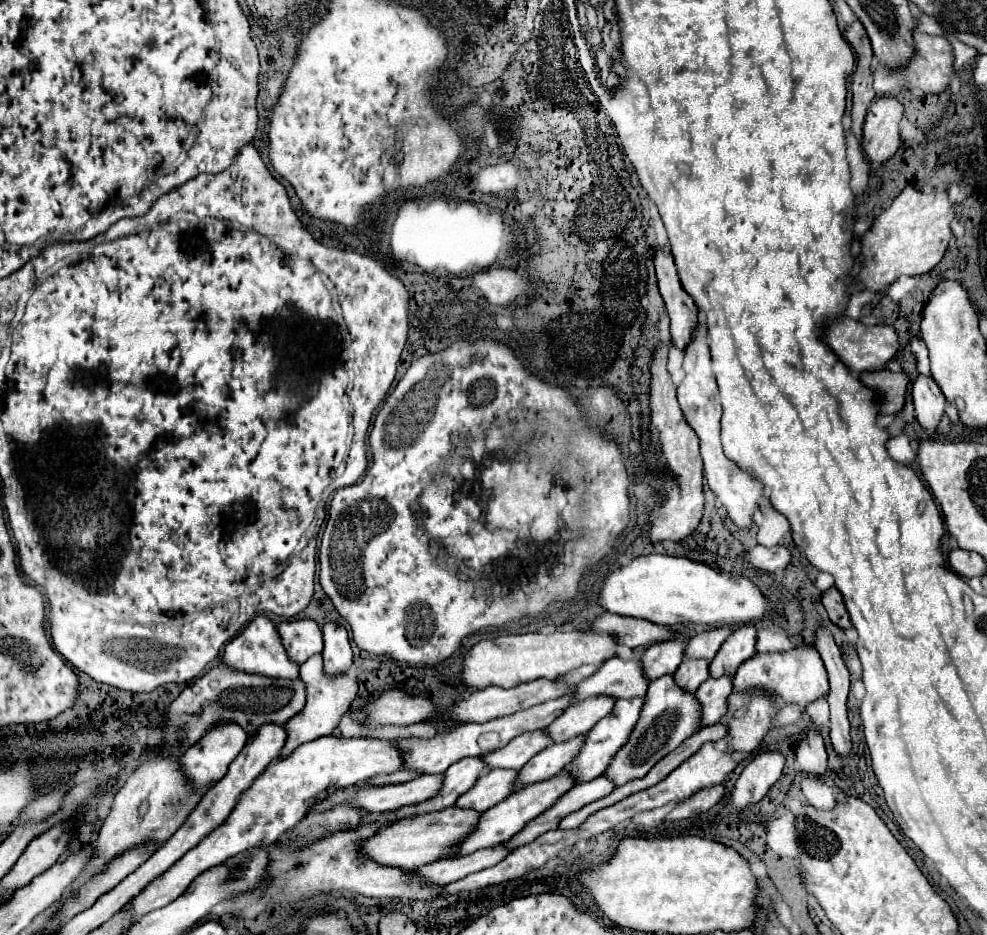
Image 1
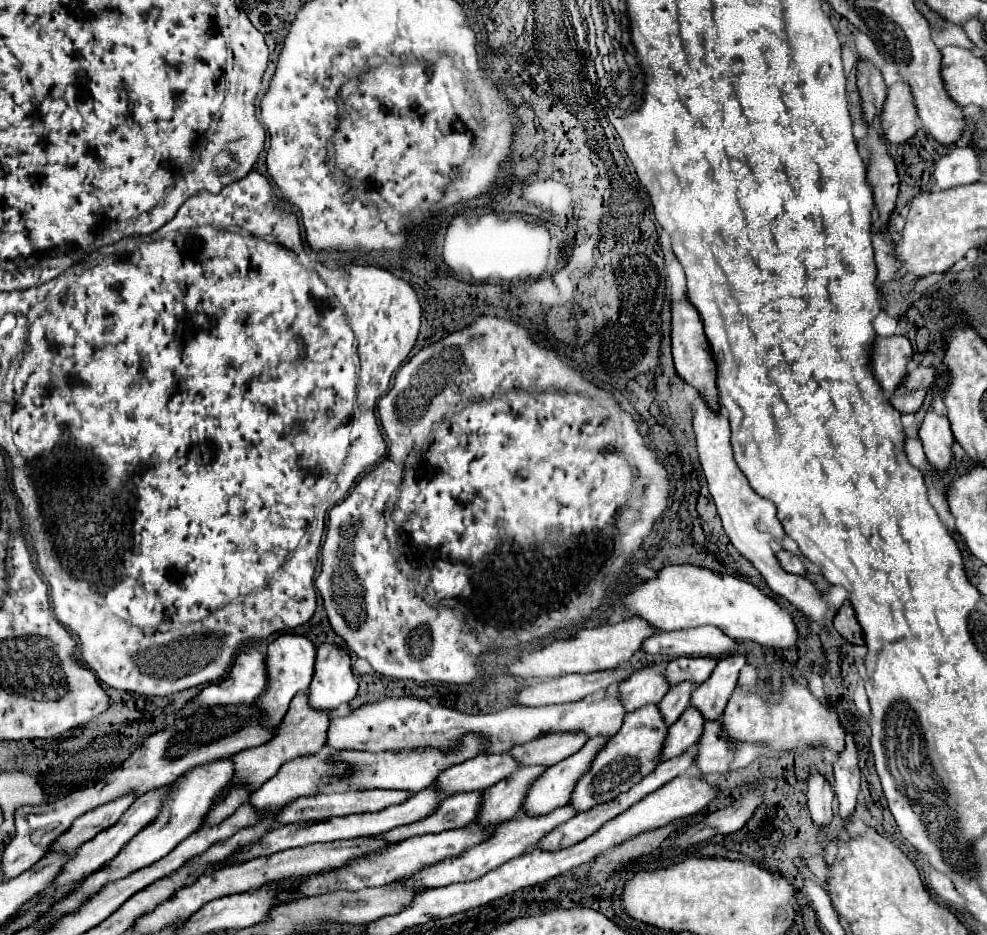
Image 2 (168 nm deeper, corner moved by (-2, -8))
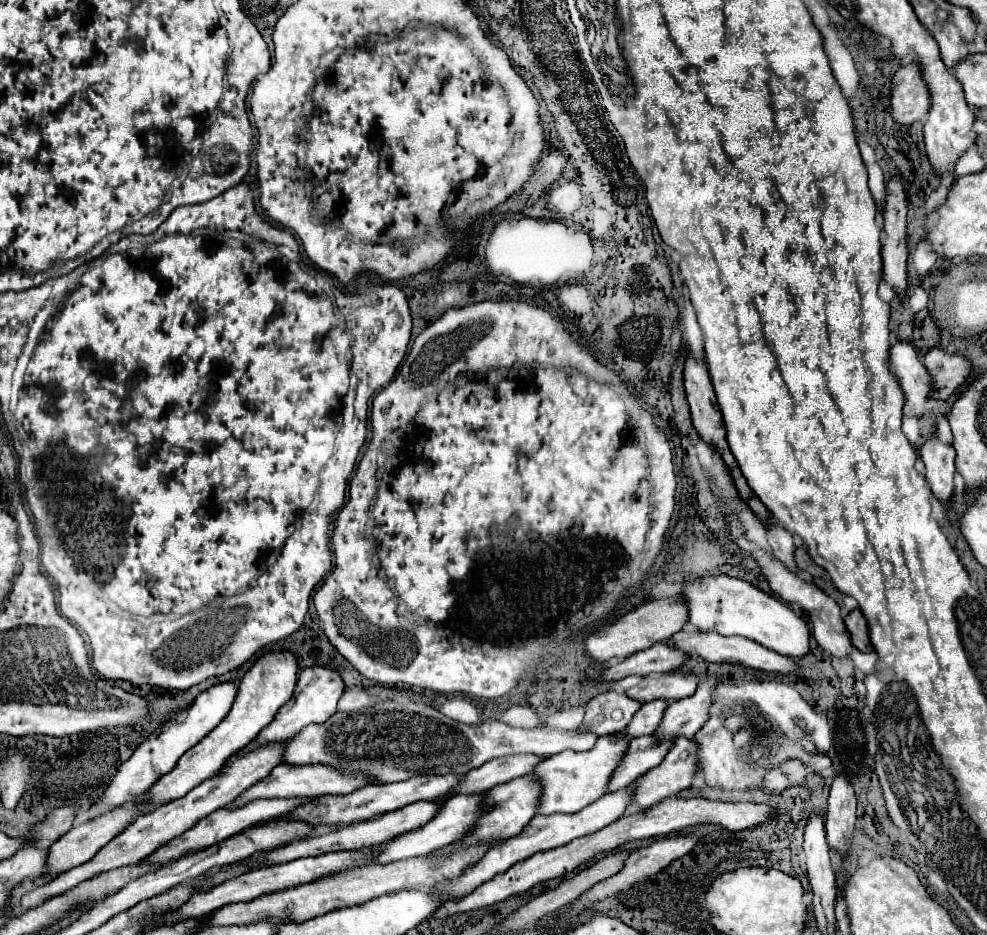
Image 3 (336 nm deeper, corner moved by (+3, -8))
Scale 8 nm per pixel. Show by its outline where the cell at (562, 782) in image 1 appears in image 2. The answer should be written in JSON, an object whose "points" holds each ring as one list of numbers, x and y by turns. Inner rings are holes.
{"points":[[469,825,463,829,451,829,451,831,443,831,437,835,421,835,421,837,411,837,405,841,399,841,395,845,391,845,391,849,387,849,387,853,383,853,383,857,371,857,371,861,355,861,355,865,349,865,347,869,341,869,339,873,319,873,319,875,309,875,309,879,301,885,301,891,305,897,311,895,321,895,321,893,329,893,335,889,351,889,351,891,359,891,365,887,377,887,377,885,389,885,401,879,409,879,415,873,423,871,425,867,431,867,435,863,441,863,445,859,453,859,459,857,461,853,465,853,467,849,487,841,495,829,499,825]]}

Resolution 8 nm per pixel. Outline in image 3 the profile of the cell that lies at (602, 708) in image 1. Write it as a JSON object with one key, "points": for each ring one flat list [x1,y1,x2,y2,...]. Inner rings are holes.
{"points":[[526,755,498,757,498,759,482,765,482,769,474,769,474,771,466,773,462,777,462,781,450,791,448,797,474,795,474,793,490,791,492,787,496,787,500,783,508,783,516,777,524,777,538,763,540,763,538,757,526,757]]}

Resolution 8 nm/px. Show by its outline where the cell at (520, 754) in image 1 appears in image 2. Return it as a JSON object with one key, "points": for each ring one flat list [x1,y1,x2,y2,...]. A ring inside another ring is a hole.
{"points":[[509,753,503,755,479,755,467,759,465,763,453,765,439,775,435,785,447,793,465,793,465,791,483,791,495,783,507,779,521,767,517,759]]}

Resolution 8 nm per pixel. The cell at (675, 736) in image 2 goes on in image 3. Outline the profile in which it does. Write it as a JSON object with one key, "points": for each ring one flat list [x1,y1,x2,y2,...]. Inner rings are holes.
{"points":[[646,735,630,741,628,751,624,753,620,765,614,769,608,781,606,793,614,793,618,789,628,787,642,773,646,773,654,765,660,765,662,757,666,755,666,749,670,749,670,743,656,743,654,735]]}

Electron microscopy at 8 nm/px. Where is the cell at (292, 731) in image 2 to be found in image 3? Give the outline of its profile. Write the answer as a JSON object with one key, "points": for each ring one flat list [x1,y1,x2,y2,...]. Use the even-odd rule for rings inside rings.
{"points":[[272,745,272,749,258,749,258,753,248,753,248,755,236,753,220,769,220,773,210,777,210,781,204,781,202,785,198,785,198,789,192,789,190,793,186,793,186,797,180,797,178,801,170,801,166,805,160,805,152,813,146,813,146,815,138,817,138,821,134,821,118,837,114,837,114,841,110,841,106,847,102,847,90,861,86,861,86,865,78,865,74,869,68,869,60,877,24,893,22,895,22,907,30,909,30,907,40,905,42,901,46,901,46,899,50,899,58,893,66,893,66,891,74,889,78,883,86,881,86,877,94,877,94,873,104,873,104,871,110,871,110,869,118,869,122,865,130,865,134,861,142,861,146,857,150,857,150,853,154,853,154,849,158,849,166,841,182,835,186,829,196,825,196,821,200,821,202,817,206,817,206,815,218,811,220,807,228,805,230,801,234,801,234,797,238,797,238,793,246,791,254,781,260,781,262,777,266,777,266,773,270,773,270,769,280,765,278,755,282,755,282,747,276,747,276,745]]}

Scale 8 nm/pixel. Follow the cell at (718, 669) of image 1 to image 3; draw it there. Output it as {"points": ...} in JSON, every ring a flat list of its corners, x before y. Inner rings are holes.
{"points":[[708,677,704,683,698,685,694,695,674,701,674,705,668,705,662,723,654,733,656,739,658,741,674,741,678,737,692,739,694,733,708,721,708,709,712,705,712,691,716,683,718,683,716,677]]}

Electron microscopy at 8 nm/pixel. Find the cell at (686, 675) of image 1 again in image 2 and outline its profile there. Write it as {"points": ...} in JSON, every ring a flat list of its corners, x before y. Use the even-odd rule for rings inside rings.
{"points":[[683,681,681,685,673,685,667,695,663,697,663,701,659,703,659,709,665,717,665,721,671,725,675,723,681,713,689,707,689,701,691,701,691,693,695,689,695,683,693,681]]}

